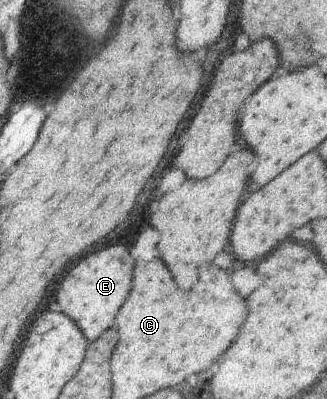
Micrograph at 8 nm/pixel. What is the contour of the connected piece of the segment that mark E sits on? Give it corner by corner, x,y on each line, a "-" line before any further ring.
117,243
89,254
65,272
55,294
61,312
76,322
89,342
97,340
106,330
113,328
117,313
129,296
135,264
129,248
125,244

